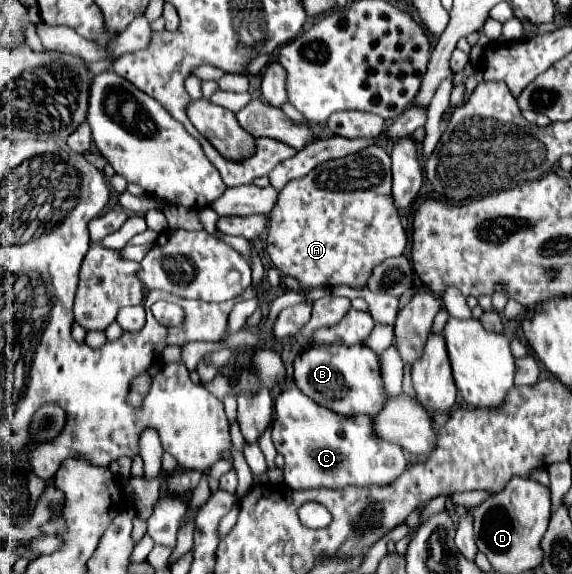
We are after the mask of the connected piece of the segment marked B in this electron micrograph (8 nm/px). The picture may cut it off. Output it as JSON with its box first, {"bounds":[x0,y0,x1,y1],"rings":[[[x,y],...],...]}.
{"bounds":[294,345,388,417],"rings":[[[310,345],[294,359],[294,383],[306,397],[344,417],[376,417],[388,399],[380,379],[378,355],[368,345]]]}

